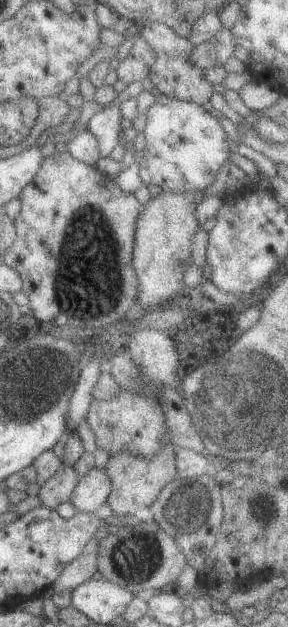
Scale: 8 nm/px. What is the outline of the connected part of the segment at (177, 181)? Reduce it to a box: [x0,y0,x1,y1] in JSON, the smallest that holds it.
[138,93,231,193]

